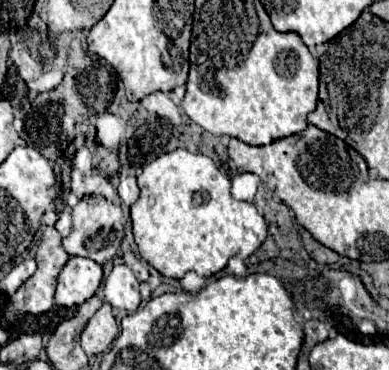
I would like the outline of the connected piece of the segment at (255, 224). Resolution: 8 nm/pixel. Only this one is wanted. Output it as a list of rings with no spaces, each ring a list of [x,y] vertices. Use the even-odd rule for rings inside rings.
[[[178,148],[178,150],[174,150],[174,152],[168,152],[168,154],[162,154],[162,156],[158,156],[154,162],[150,162],[150,164],[144,166],[142,174],[138,176],[138,186],[140,186],[140,198],[130,206],[134,240],[136,240],[136,246],[138,246],[140,256],[142,256],[150,266],[154,266],[160,274],[164,274],[164,276],[168,276],[168,278],[178,278],[178,280],[180,280],[188,270],[194,270],[198,276],[206,276],[206,278],[208,278],[208,276],[220,272],[220,270],[228,264],[228,260],[230,260],[232,256],[238,256],[238,258],[244,260],[244,258],[248,258],[250,254],[254,254],[254,252],[260,248],[260,244],[266,240],[266,236],[268,236],[268,226],[266,226],[264,218],[258,214],[256,206],[254,206],[252,202],[240,202],[240,200],[232,198],[232,194],[230,194],[230,178],[228,178],[226,174],[222,174],[222,172],[216,168],[216,164],[214,164],[208,156],[204,156],[204,154],[192,154],[192,152],[188,152],[188,150],[182,150],[182,148]]]

